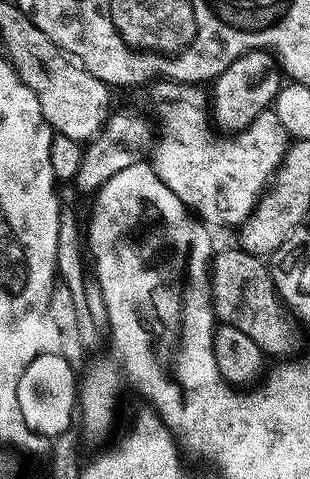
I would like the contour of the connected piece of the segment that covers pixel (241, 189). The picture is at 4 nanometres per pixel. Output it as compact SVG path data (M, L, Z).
M157 79L147 86L146 92L156 108L155 120L158 122L158 136L150 150L150 164L152 170L182 199L182 203L205 226L232 225L239 227L254 211L254 207L260 202L260 195L268 187L272 174L280 165L285 150L288 149L290 138L286 127L278 123L278 117L274 111L259 113L245 129L231 135L217 135L210 124L210 97L204 93L199 84L186 81L165 81Z

